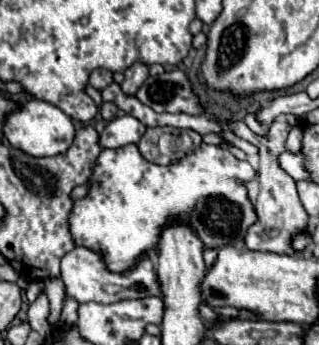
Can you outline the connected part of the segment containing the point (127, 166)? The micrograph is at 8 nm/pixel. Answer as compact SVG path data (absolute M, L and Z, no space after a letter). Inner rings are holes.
M135 143L119 149L103 149L93 163L89 193L73 203L69 213L69 233L75 245L99 251L105 267L113 273L127 273L141 261L145 253L157 251L161 233L169 223L191 227L191 231L207 249L237 245L245 241L247 229L257 221L257 213L247 195L247 183L253 179L257 179L257 171L247 161L235 159L231 151L217 145L201 143L193 153L187 153L169 165L155 165L147 161Z

